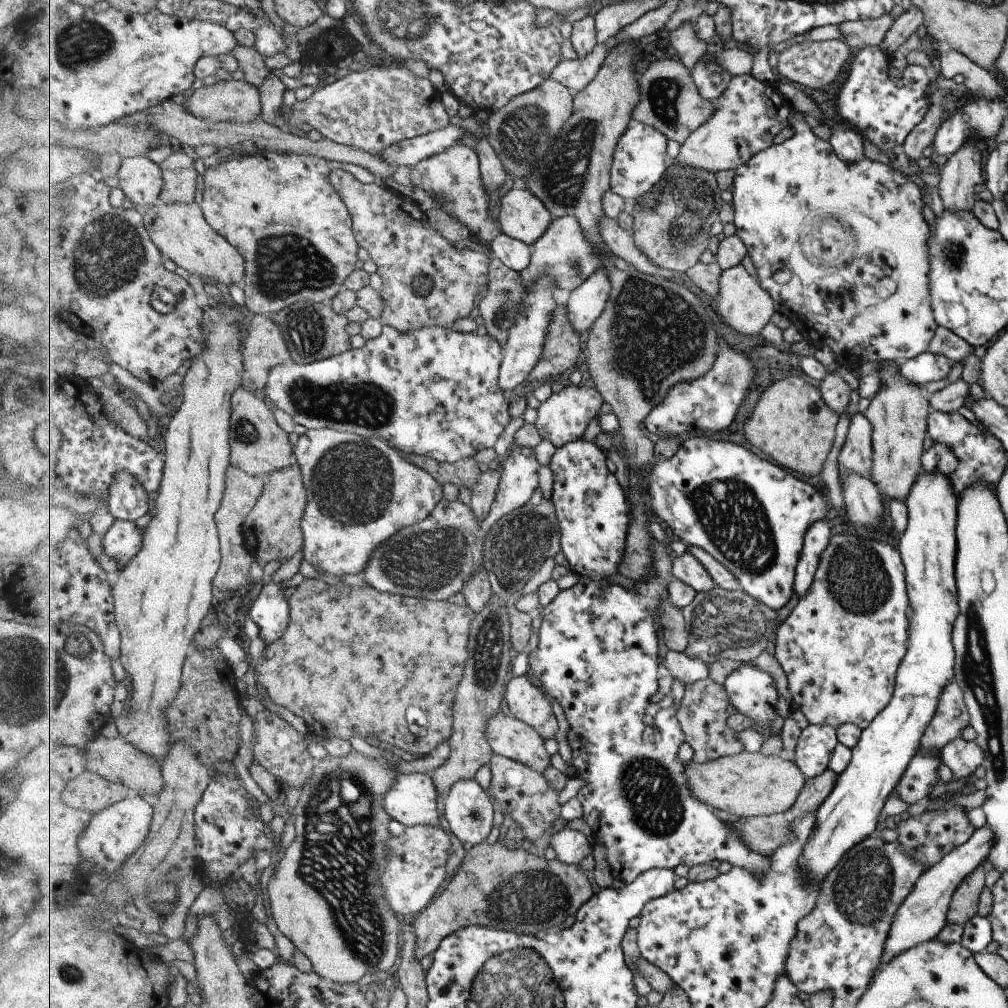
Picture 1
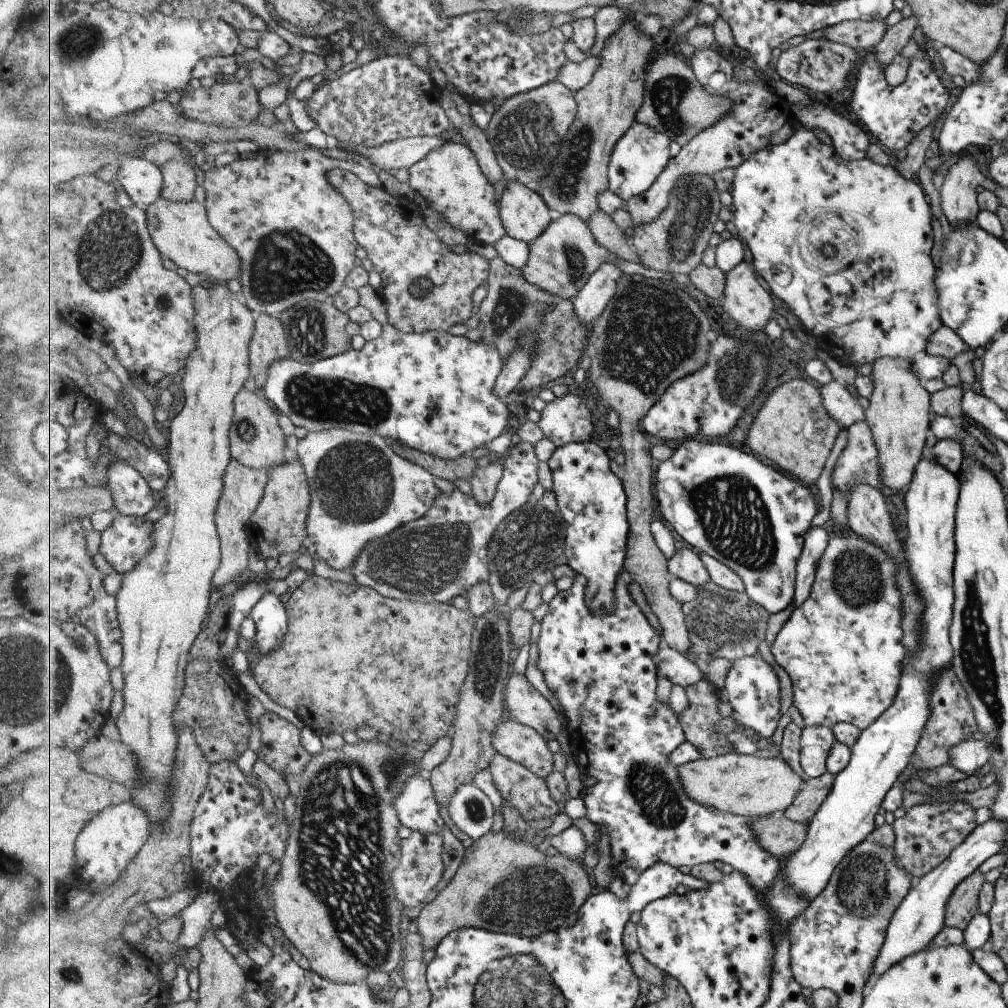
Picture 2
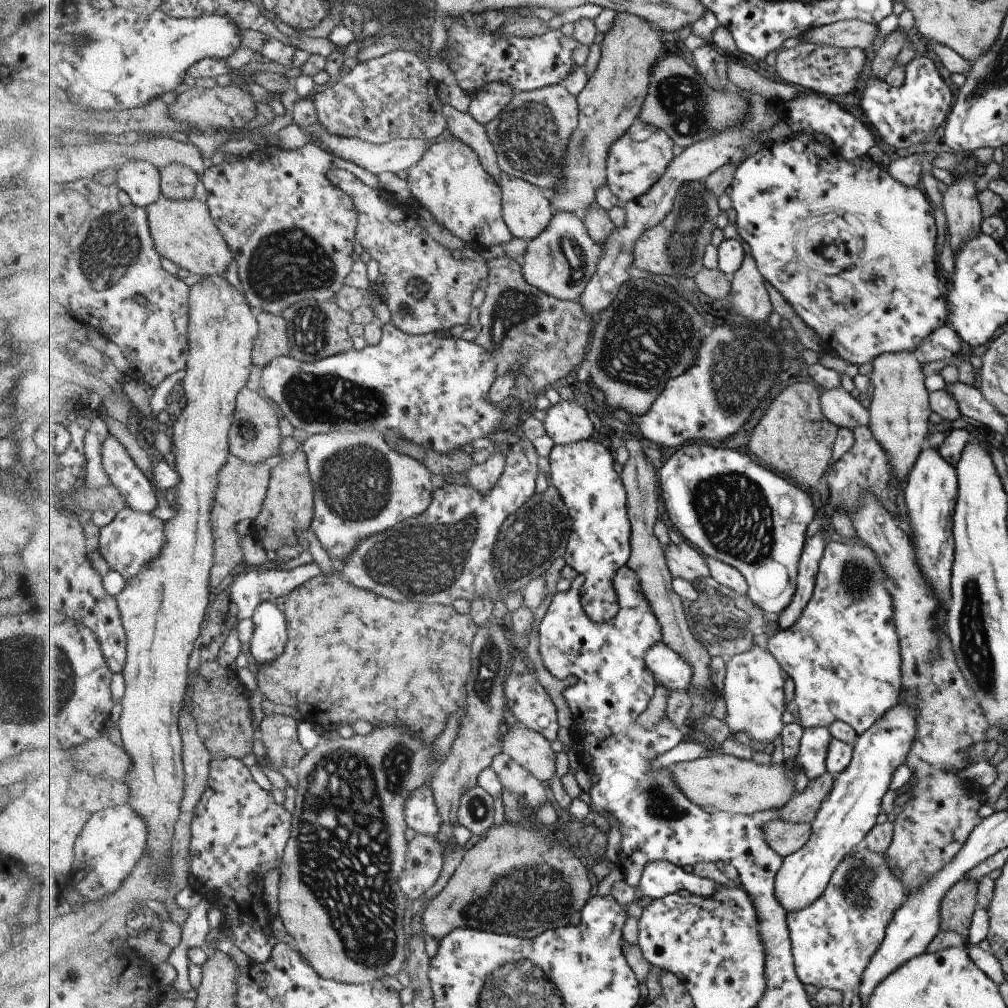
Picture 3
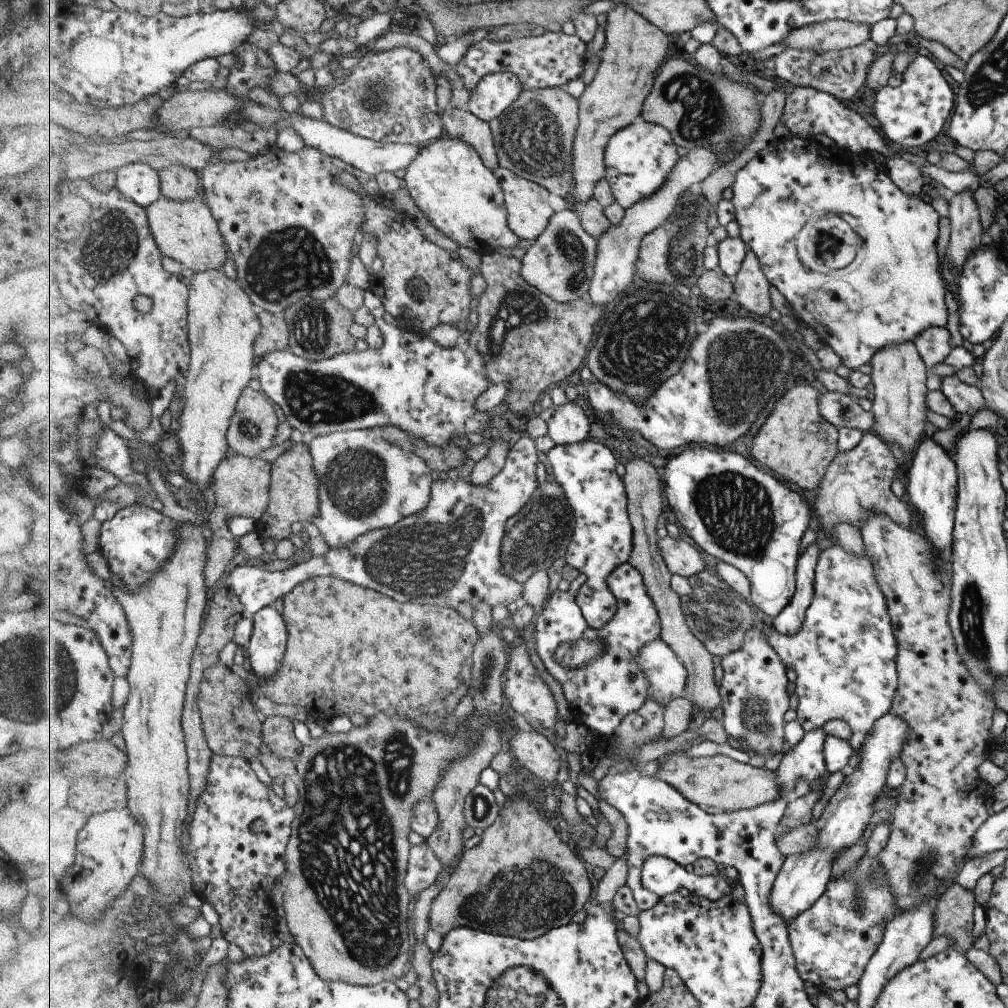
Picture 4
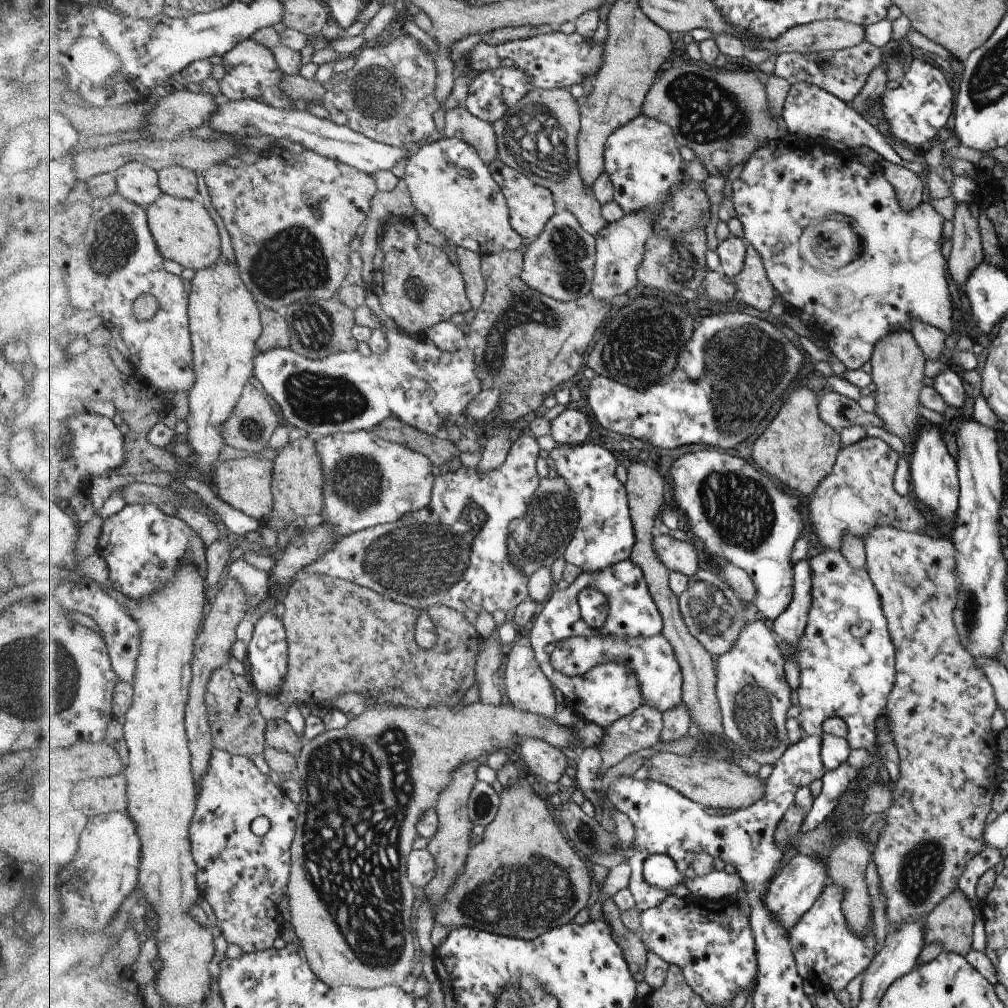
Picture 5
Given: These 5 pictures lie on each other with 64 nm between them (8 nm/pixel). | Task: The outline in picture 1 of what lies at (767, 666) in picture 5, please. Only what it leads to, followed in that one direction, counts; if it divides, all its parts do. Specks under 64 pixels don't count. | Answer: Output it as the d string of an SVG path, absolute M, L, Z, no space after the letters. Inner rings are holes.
M741 663L741 666L728 675L724 682L725 690L729 694L732 705L736 708L739 714L752 720L756 728L770 727L770 722L775 720L779 713L777 713L777 702L779 702L778 683L769 671L761 668L755 668L753 665Z

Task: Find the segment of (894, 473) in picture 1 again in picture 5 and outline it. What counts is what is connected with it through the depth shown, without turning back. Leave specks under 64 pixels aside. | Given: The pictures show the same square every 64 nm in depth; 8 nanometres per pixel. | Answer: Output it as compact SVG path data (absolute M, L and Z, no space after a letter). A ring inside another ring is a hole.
M895 330L875 342L870 358L871 380L875 384L874 413L881 418L883 430L895 434L900 440L914 441L917 430L922 424L919 415L919 390L923 385L923 352L915 344L907 330Z

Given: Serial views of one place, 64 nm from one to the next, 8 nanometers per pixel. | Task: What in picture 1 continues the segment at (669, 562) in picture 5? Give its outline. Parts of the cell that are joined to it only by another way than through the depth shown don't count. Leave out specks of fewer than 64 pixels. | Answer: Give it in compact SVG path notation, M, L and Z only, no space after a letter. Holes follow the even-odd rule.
M691 551L677 556L674 561L674 576L693 586L697 592L711 592L717 585L710 571Z

